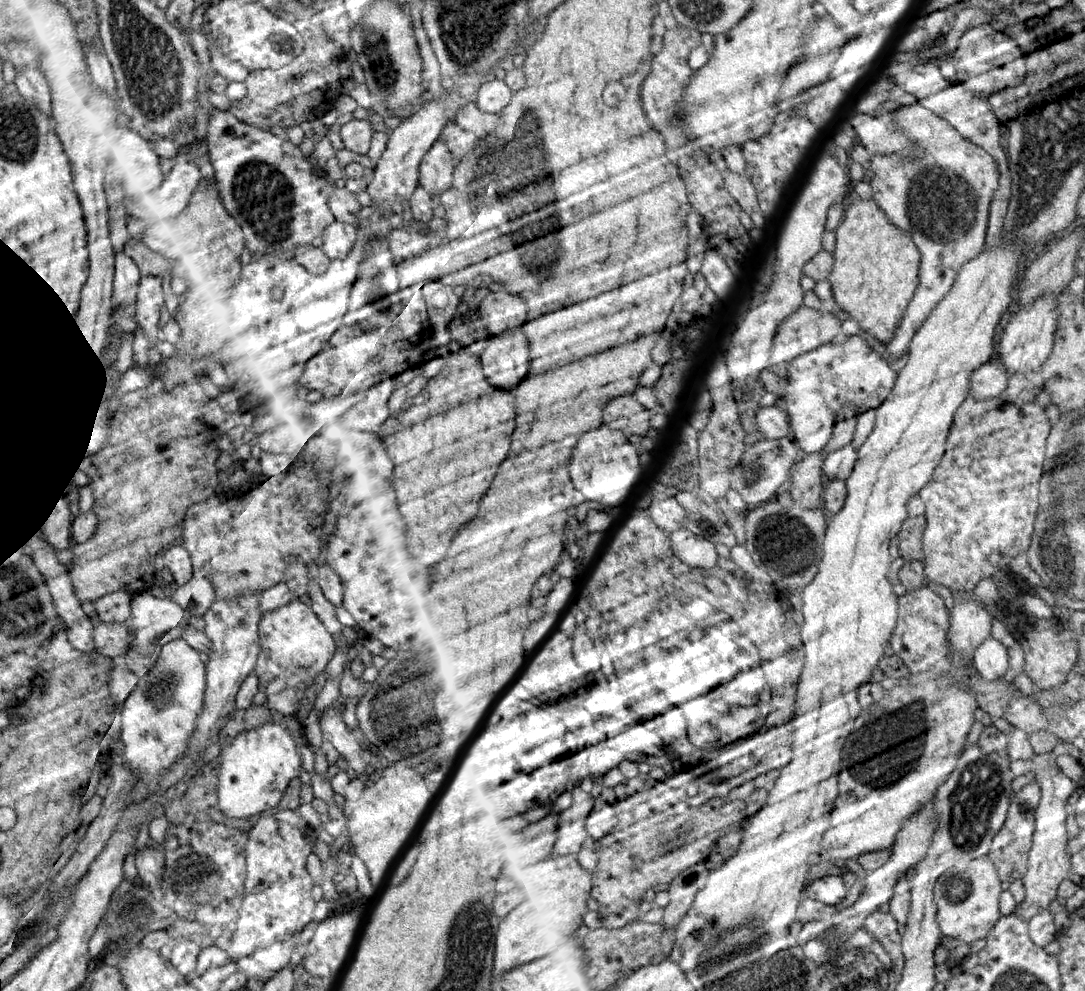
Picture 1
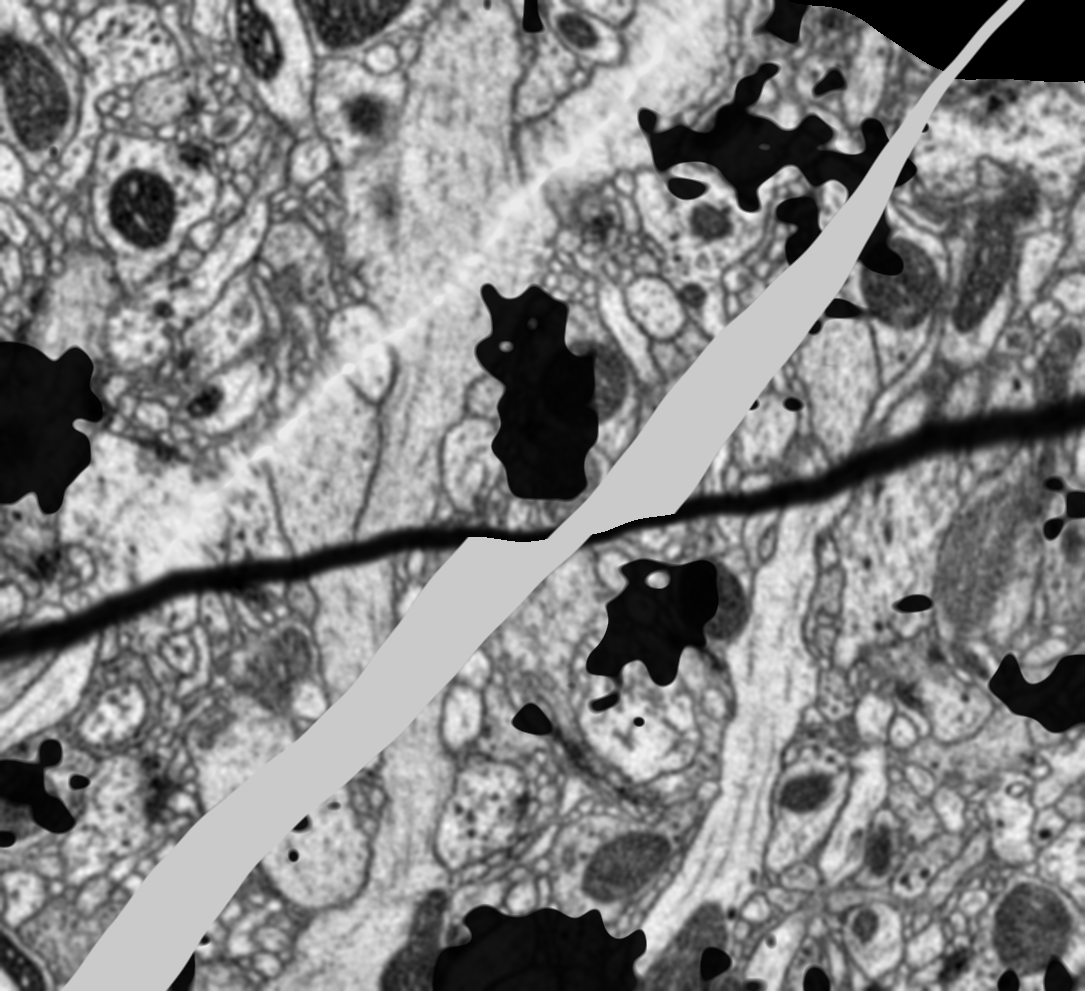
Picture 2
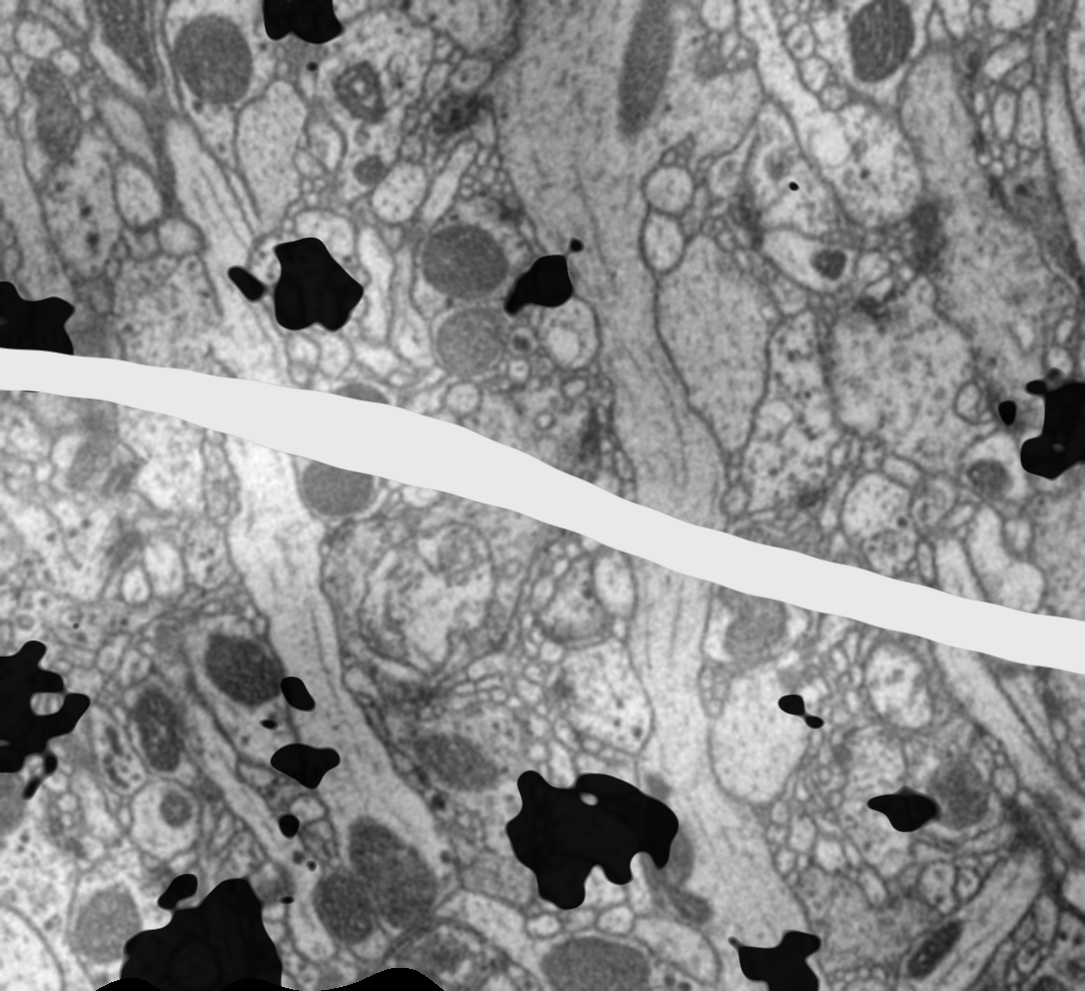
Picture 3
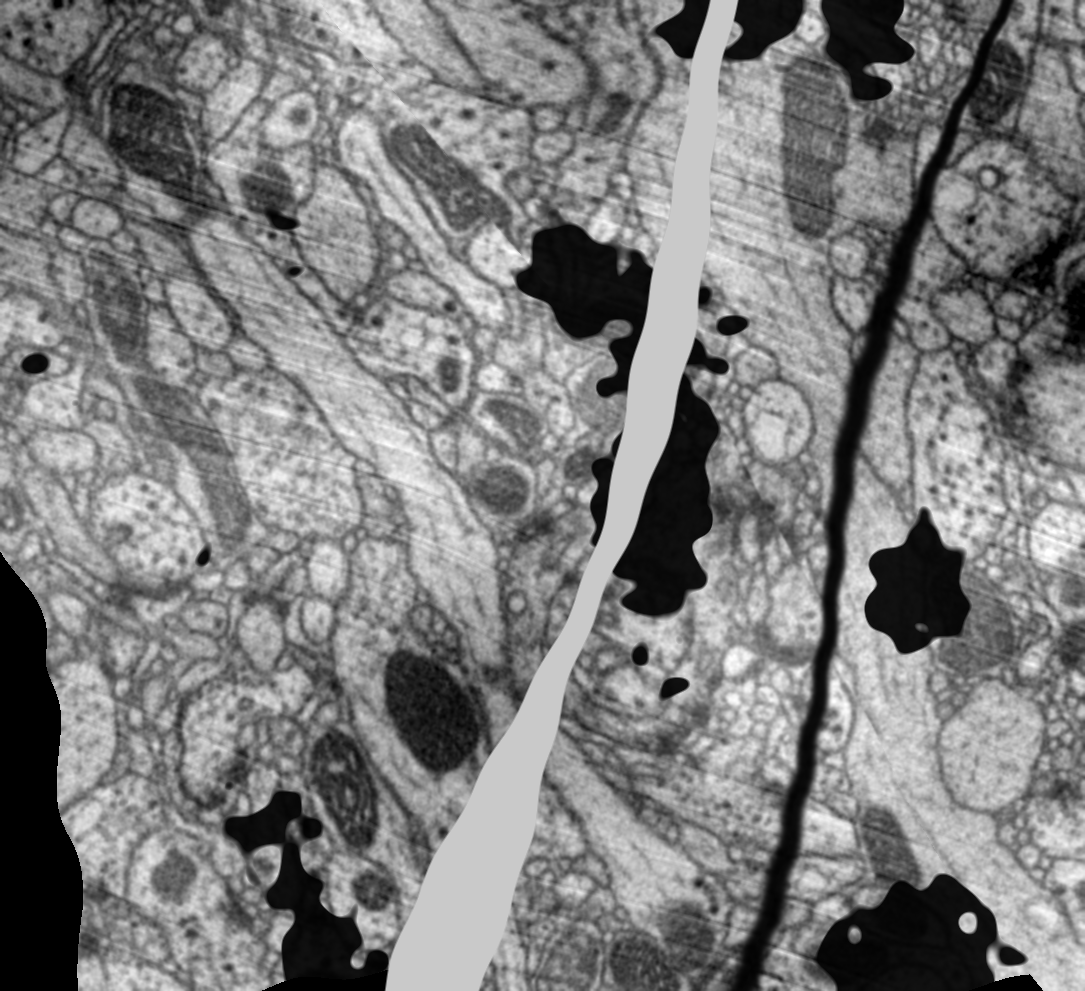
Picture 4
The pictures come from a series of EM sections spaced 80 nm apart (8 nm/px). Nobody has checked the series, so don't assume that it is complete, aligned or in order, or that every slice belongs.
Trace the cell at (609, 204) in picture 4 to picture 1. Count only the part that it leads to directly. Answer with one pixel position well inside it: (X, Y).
(721, 278)

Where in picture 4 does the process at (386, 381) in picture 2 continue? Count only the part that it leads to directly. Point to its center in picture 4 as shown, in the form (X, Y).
(854, 302)

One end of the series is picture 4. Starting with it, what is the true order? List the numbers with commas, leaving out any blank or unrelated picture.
4, 1, 3, 2

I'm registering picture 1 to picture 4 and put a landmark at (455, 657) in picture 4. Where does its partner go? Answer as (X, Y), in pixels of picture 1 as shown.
(858, 702)

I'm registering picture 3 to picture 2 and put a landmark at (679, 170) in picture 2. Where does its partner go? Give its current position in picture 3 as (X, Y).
(391, 28)

